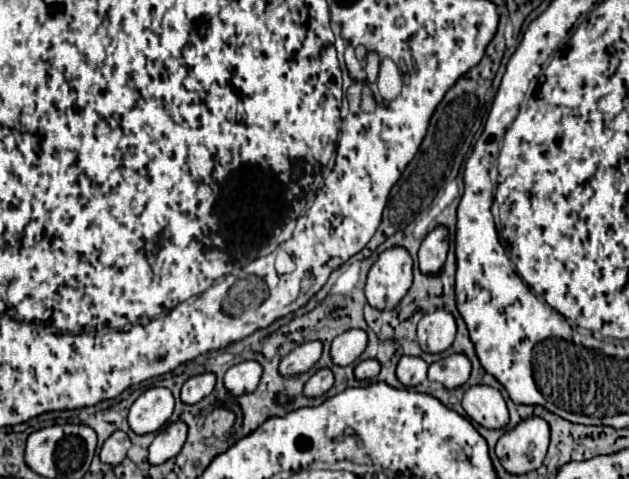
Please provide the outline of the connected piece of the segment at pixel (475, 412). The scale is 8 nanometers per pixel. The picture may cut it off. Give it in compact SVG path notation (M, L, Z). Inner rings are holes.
M472 386L462 398L462 408L470 420L488 430L504 428L510 422L502 394L490 386Z

